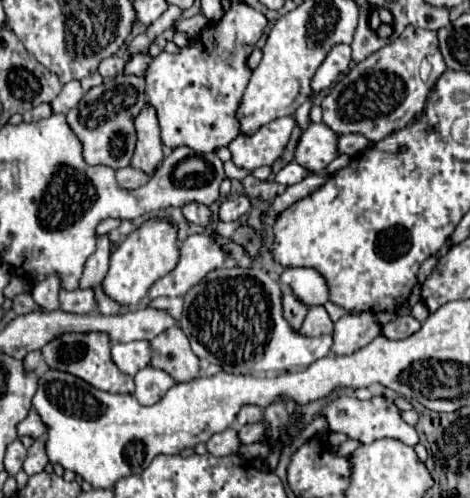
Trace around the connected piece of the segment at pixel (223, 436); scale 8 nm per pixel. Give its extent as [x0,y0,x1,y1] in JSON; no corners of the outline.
[207,428,239,456]

